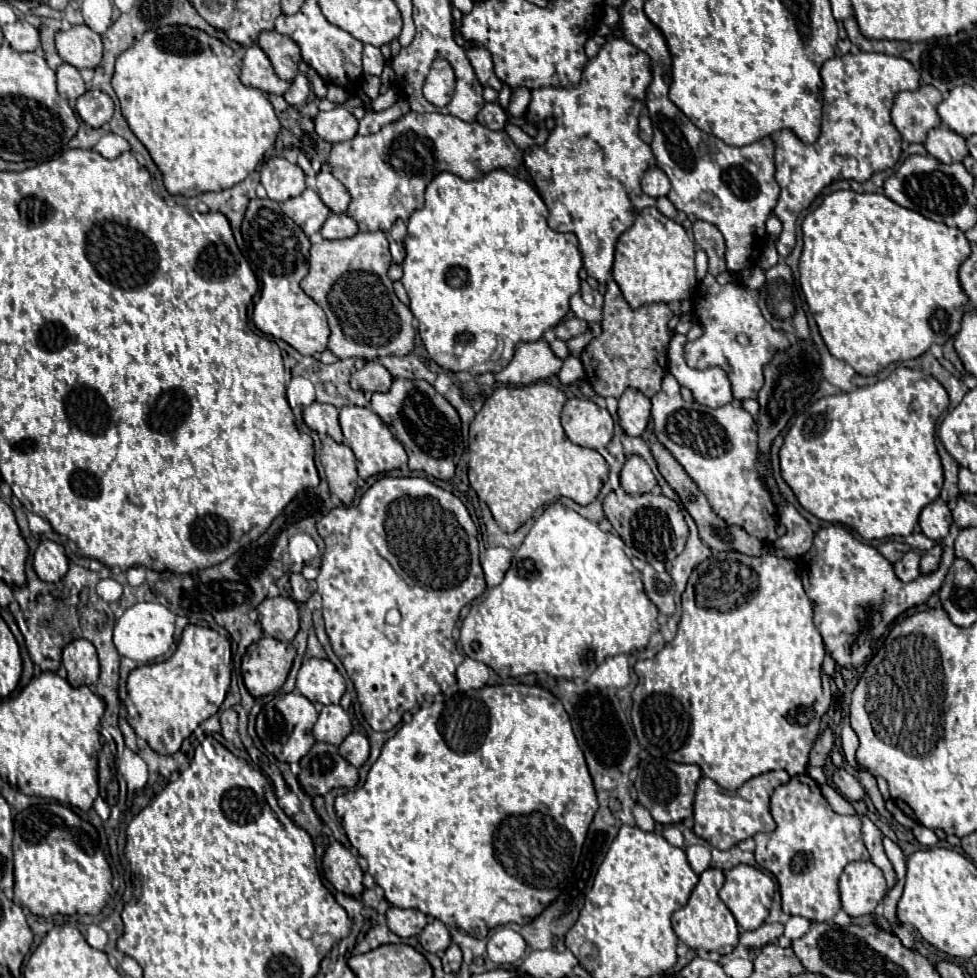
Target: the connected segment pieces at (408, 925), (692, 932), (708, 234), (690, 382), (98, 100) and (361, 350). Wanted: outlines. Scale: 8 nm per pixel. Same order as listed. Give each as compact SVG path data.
M391 907L387 911L387 925L399 937L415 937L427 925L427 915L423 915L417 909Z
M717 869L703 871L687 905L673 913L673 929L677 937L695 951L703 949L703 951L715 951L719 955L729 955L739 943L739 927L735 925L735 917L719 899L719 889L723 887L723 883L725 883L723 871Z
M695 221L691 227L693 239L699 249L703 249L709 257L709 275L717 277L725 269L725 239L721 239L721 231L707 221Z
M675 333L669 343L669 373L685 387L691 389L697 403L705 407L723 407L733 401L731 383L721 367L709 367L703 371L687 367L683 359L683 345L687 337Z
M91 89L77 99L75 105L79 117L91 127L103 127L113 117L113 99L99 89Z
M383 231L357 233L349 239L311 245L309 273L301 281L301 289L325 311L331 329L329 349L339 359L375 359L385 355L407 355L413 351L413 315L393 291L393 283L387 277L389 265L391 255Z

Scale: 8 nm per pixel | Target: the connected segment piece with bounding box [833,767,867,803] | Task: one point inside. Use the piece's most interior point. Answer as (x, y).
(846, 783)

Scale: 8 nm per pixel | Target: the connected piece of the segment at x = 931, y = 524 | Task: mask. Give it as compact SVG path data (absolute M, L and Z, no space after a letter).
M935 499L933 503L929 503L919 515L921 531L933 541L939 541L949 533L951 521L951 511L943 499Z

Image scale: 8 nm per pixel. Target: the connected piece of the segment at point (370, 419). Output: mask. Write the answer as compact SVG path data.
M343 407L339 411L339 423L343 429L343 443L351 447L351 451L357 457L357 471L359 477L367 479L373 475L383 475L393 469L399 469L401 465L407 463L407 453L403 445L391 435L389 427L367 407Z

